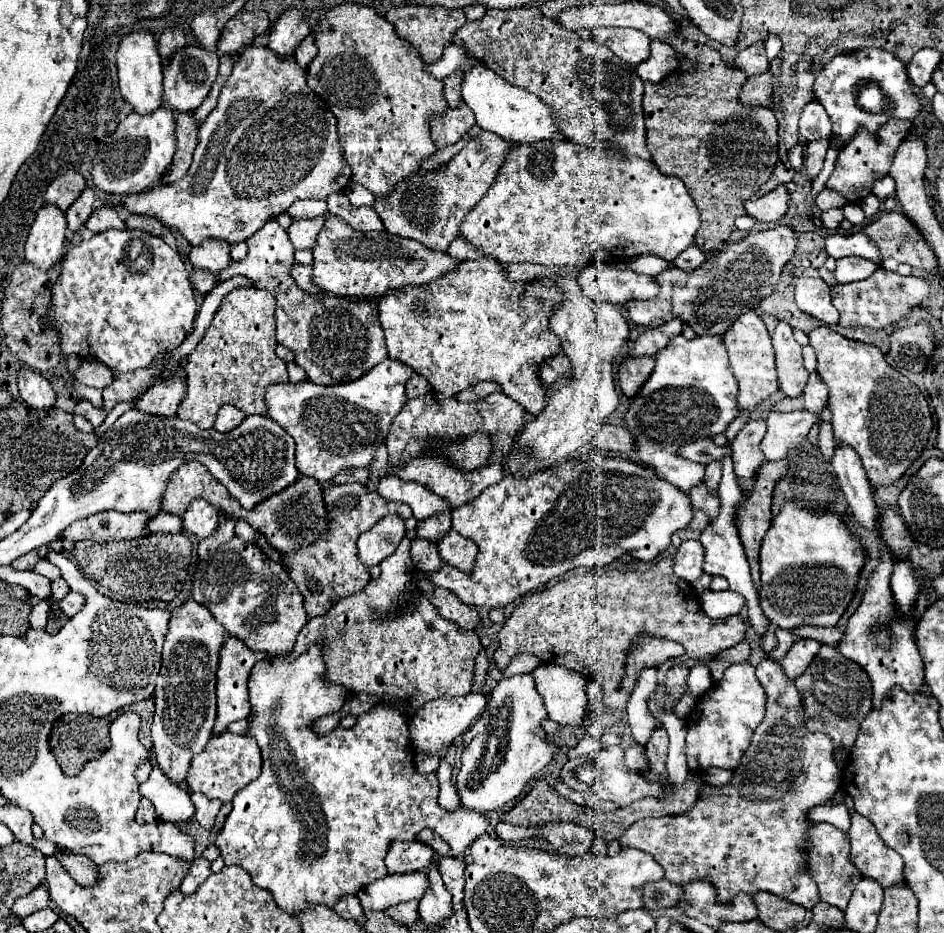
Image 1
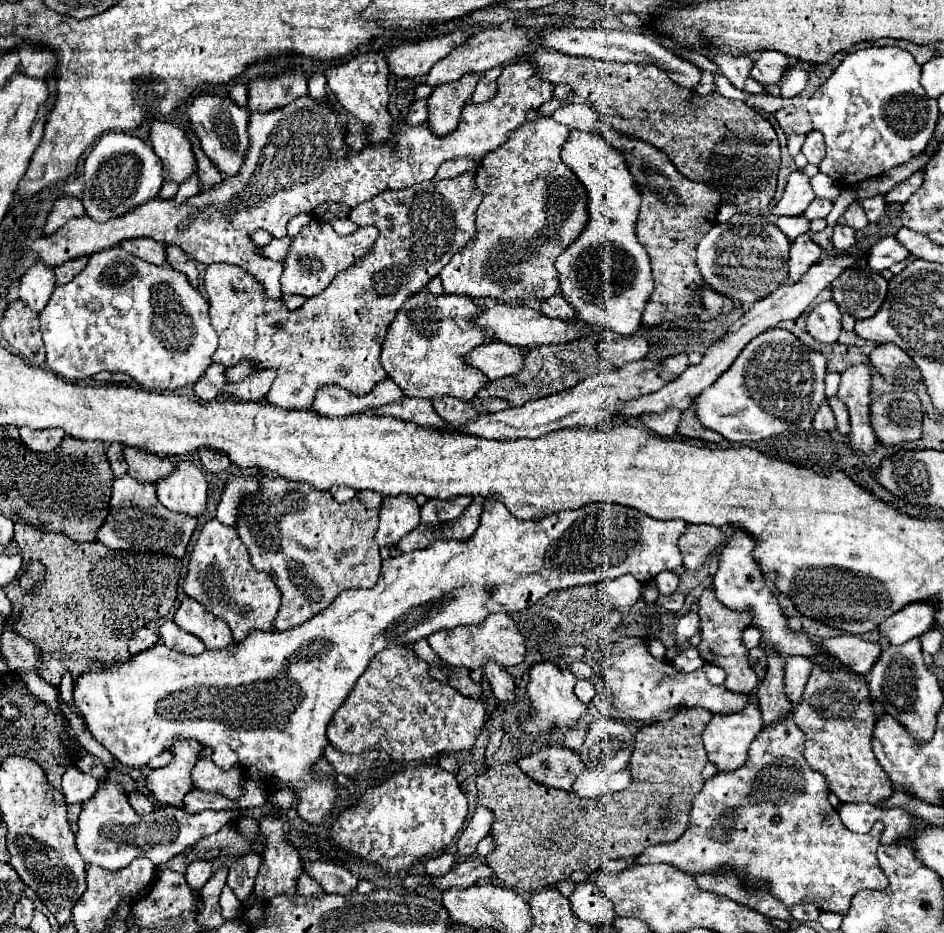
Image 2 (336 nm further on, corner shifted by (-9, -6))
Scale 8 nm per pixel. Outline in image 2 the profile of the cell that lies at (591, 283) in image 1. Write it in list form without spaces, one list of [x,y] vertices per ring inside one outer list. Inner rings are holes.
[[[556,291],[550,299],[546,299],[542,303],[540,311],[548,317],[558,317],[558,319],[570,319],[572,321],[576,317],[574,307],[570,307],[570,303],[566,303],[566,297],[560,291]]]

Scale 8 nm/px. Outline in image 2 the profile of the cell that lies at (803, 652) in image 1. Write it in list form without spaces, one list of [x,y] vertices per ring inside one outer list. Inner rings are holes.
[[[786,657],[786,695],[792,703],[798,703],[804,687],[808,683],[810,671],[812,671],[814,663],[812,659],[806,657]]]

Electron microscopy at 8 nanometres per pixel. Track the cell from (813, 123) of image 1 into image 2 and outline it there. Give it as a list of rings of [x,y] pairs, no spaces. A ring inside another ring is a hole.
[[[810,131],[806,135],[804,145],[802,145],[802,153],[806,155],[808,163],[818,165],[822,161],[822,155],[824,155],[824,135],[820,131]]]

